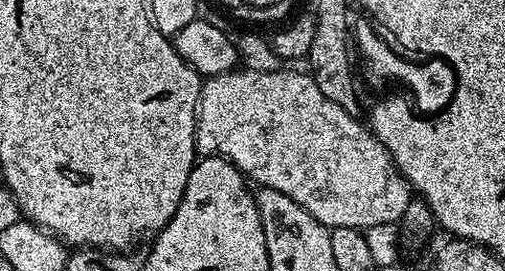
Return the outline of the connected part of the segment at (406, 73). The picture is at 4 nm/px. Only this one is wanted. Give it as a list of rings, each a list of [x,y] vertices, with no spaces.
[[[367,18],[355,20],[352,27],[352,37],[361,57],[364,59],[364,75],[372,85],[382,85],[386,80],[396,81],[408,87],[416,103],[415,108],[425,115],[435,115],[445,110],[455,97],[458,88],[458,78],[455,77],[454,67],[442,59],[433,57],[426,60],[412,61],[401,52],[398,52],[388,41],[387,43],[376,33],[372,27],[373,22]]]

